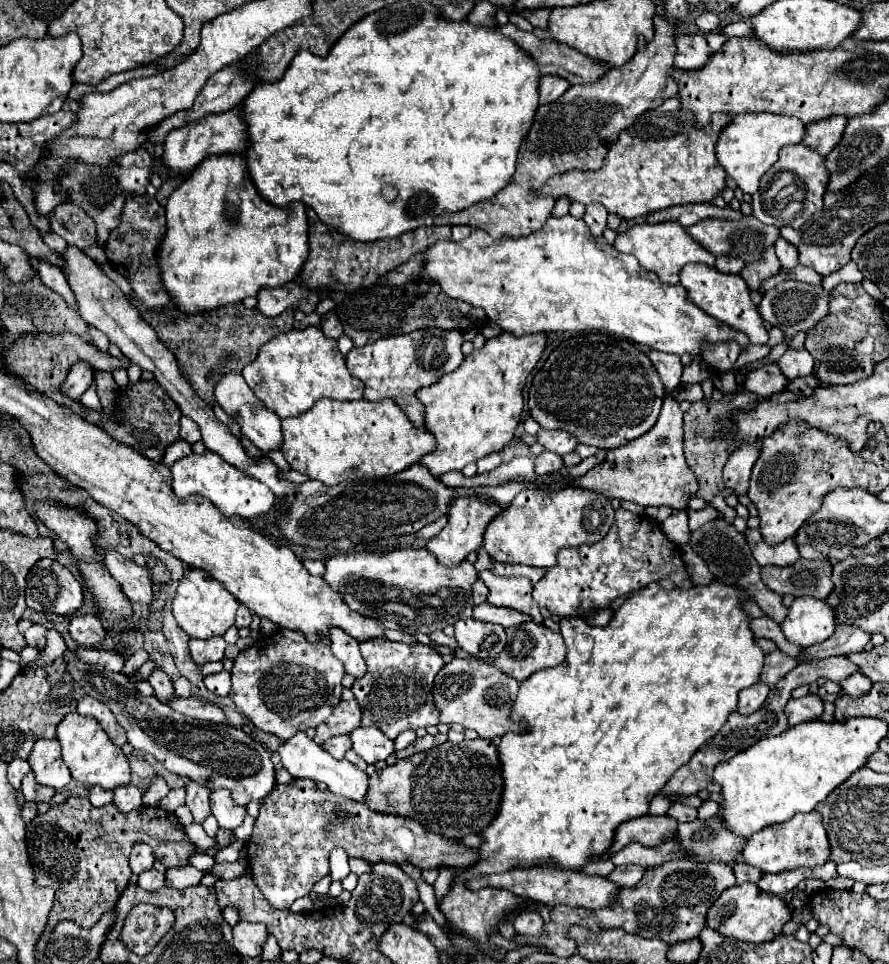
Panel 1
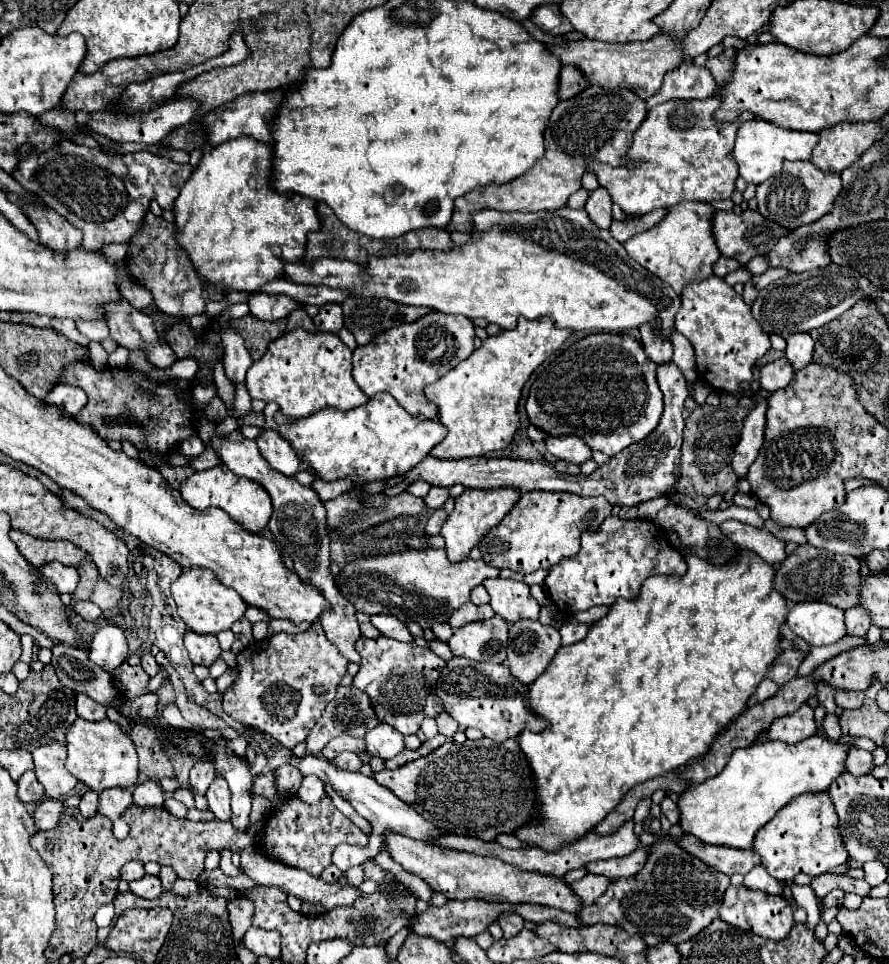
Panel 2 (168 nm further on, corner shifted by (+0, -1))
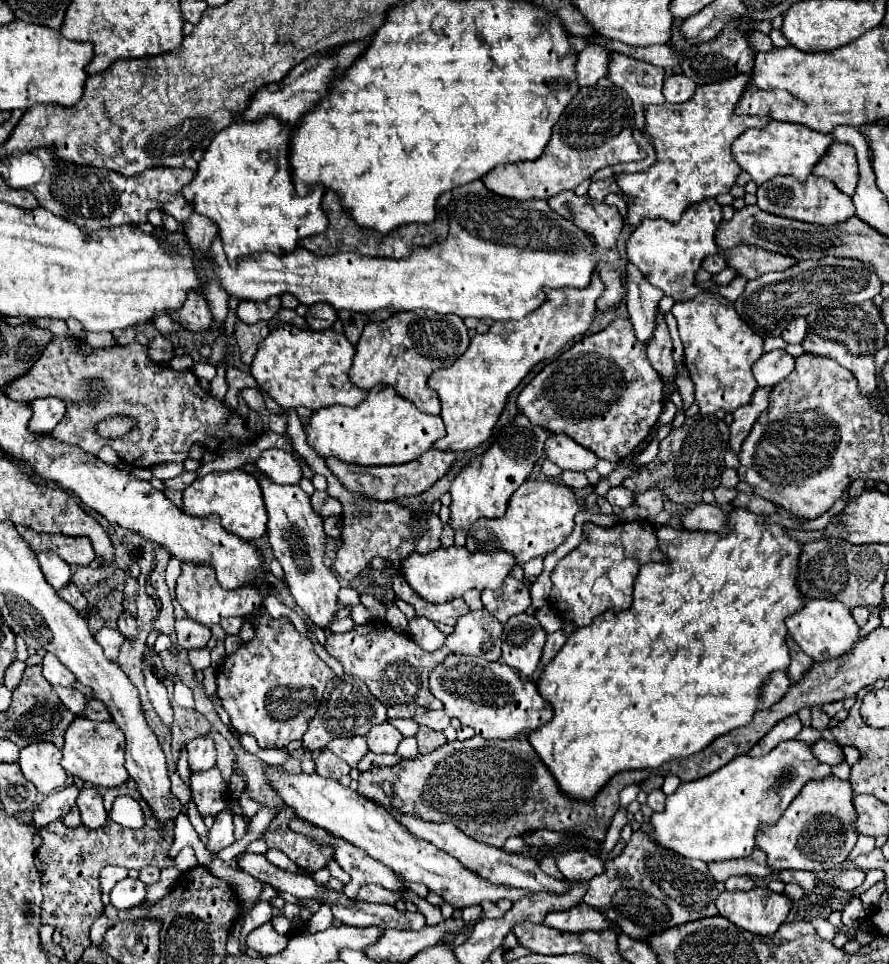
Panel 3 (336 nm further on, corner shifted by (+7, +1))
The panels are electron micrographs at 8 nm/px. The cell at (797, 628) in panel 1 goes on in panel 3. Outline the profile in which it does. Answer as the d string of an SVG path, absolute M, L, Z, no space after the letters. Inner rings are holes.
M811 599L809 603L803 605L801 611L785 619L789 635L797 641L797 645L811 655L815 661L825 661L837 655L847 653L855 641L859 639L859 627L851 617L851 611L845 609L839 601L833 599Z

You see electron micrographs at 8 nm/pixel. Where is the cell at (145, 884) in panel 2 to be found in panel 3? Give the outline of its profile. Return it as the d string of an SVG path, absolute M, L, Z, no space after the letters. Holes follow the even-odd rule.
M121 879L113 891L111 891L111 905L117 909L131 909L139 903L143 903L147 895L147 885L143 885L139 879Z

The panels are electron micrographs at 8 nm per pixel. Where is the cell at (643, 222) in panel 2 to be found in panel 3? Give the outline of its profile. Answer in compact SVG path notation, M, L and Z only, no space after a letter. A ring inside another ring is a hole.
M573 191L559 193L549 199L549 205L563 217L573 219L581 229L591 233L597 243L605 249L615 247L625 221L617 207L611 207L607 203L591 201L587 195L577 197Z

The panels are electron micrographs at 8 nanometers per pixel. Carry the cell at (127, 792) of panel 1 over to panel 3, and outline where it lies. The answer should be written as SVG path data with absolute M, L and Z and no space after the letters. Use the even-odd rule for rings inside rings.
M87 787L79 793L77 805L81 809L81 819L83 825L89 829L99 829L107 823L107 813L103 809L103 799L101 793L95 787Z

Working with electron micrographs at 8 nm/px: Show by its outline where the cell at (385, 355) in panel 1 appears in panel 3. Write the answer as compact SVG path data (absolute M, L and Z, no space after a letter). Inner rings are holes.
M415 309L413 313L393 313L387 319L387 327L383 323L369 323L363 329L361 339L355 345L357 351L349 371L349 379L353 385L365 391L369 391L377 383L391 385L397 395L415 403L415 407L423 413L439 415L441 403L437 393L427 387L427 379L431 371L449 367L449 363L461 353L465 353L467 347L467 327L463 319L453 313L439 315L429 309Z

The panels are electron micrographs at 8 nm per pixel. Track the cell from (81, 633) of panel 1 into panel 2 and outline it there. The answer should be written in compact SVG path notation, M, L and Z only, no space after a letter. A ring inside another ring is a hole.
M76 601L74 603L74 613L76 615L80 615L82 619L86 619L86 621L96 621L98 617L100 617L100 607L98 605L94 605L92 601Z

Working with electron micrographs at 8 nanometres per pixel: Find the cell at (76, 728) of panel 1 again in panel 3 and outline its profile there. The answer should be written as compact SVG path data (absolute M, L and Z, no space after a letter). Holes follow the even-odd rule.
M75 717L73 725L65 731L61 767L69 775L75 775L95 787L119 787L129 779L125 769L125 735L111 721L95 723L87 717Z

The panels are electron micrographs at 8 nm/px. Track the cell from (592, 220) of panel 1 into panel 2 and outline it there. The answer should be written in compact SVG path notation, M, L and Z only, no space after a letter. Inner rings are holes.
M604 187L596 189L590 195L590 199L588 199L588 203L586 203L584 209L586 209L586 213L590 215L590 219L598 227L604 227L604 229L610 227L610 223L612 223L612 199L610 199L610 195L608 195L608 191Z

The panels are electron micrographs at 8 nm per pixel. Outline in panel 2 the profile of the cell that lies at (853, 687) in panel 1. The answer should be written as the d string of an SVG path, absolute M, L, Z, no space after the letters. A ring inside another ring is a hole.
M836 691L836 705L842 709L858 709L862 707L864 701L864 693L858 691Z

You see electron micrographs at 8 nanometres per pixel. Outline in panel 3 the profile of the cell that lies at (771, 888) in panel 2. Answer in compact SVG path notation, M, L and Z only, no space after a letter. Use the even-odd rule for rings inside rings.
M739 875L739 877L729 877L725 881L725 889L741 889L741 891L749 891L755 887L755 881L751 877Z

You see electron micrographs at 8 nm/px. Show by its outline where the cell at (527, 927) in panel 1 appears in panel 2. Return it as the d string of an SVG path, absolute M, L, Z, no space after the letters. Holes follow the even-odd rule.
M512 911L502 913L502 915L498 917L498 923L500 923L502 931L504 931L504 939L516 937L516 935L522 931L522 927L524 927L524 919L522 919L520 915L512 913Z

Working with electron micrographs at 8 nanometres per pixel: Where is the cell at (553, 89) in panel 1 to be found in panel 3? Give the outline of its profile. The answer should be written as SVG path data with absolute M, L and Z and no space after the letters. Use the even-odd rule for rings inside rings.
M589 45L577 55L575 63L575 73L579 87L593 85L599 77L607 75L607 63L609 63L609 51L603 47Z

